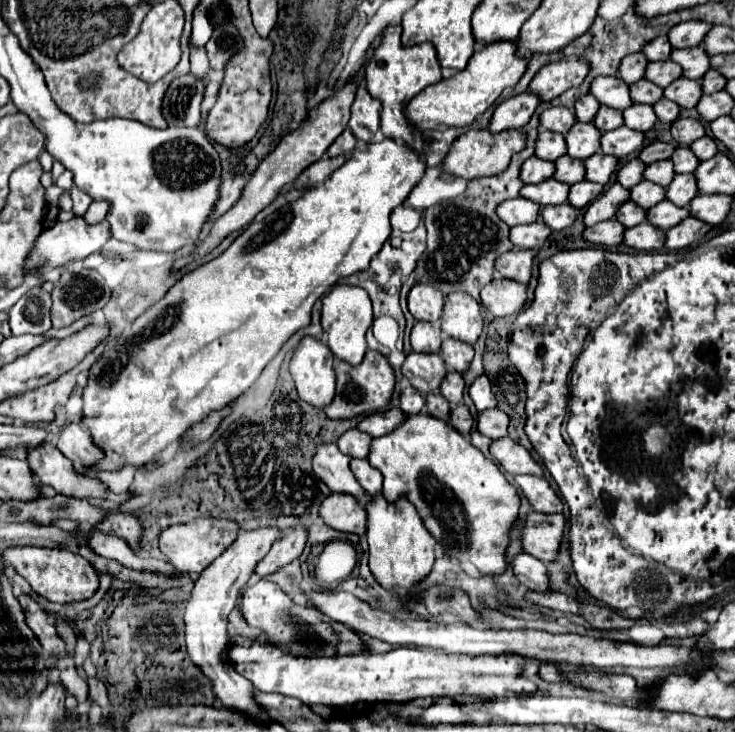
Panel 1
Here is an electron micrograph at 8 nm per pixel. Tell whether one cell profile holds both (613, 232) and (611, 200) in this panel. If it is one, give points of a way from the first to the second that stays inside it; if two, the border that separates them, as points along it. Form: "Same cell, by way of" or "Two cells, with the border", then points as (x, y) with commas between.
Two cells, with the border (586, 227), (591, 227), (595, 224), (598, 224), (599, 222), (604, 222), (605, 220), (612, 220), (613, 218), (615, 218)

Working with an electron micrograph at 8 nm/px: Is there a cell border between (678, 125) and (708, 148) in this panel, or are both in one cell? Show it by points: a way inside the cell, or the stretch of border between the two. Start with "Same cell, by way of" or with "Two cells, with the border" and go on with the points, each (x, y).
Two cells, with the border (690, 146), (693, 142), (695, 142), (695, 140), (698, 140), (699, 138), (703, 138), (703, 136), (706, 136)

